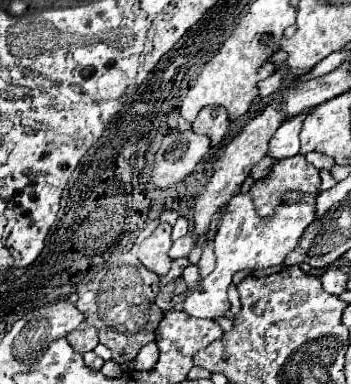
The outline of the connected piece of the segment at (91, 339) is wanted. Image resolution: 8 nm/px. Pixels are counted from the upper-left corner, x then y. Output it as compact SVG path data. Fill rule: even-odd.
M86 327L86 329L76 329L72 333L66 335L68 343L72 345L72 349L76 353L86 353L92 351L98 345L98 333L94 327Z

